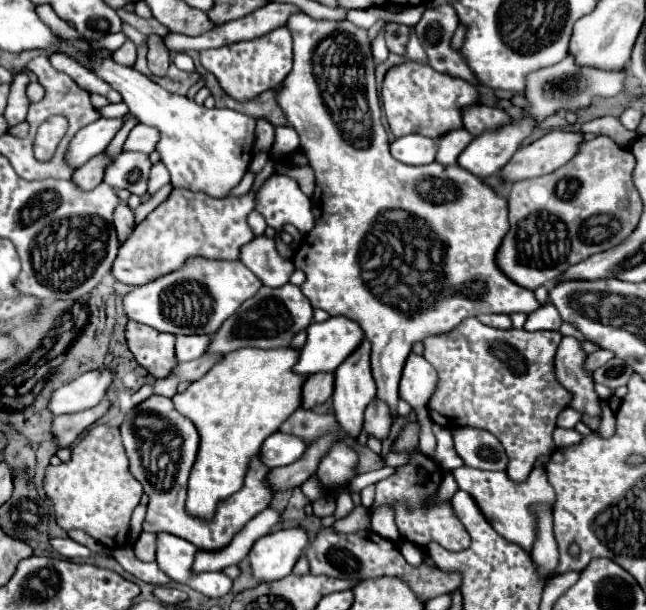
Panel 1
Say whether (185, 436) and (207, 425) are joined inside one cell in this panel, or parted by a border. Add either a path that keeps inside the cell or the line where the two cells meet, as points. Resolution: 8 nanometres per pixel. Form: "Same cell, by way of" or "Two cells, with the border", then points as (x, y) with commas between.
Two cells, with the border (172, 398), (175, 408), (194, 423), (199, 435), (199, 447), (187, 482), (187, 497), (185, 500), (186, 513), (192, 516)

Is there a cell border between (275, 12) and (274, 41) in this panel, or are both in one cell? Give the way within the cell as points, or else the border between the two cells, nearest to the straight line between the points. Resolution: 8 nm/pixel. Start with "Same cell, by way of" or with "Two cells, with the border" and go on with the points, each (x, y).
Two cells, with the border (198, 51), (216, 49), (216, 47), (222, 47), (222, 45), (230, 45), (231, 42), (252, 41), (252, 39), (263, 37), (266, 33), (286, 25)

